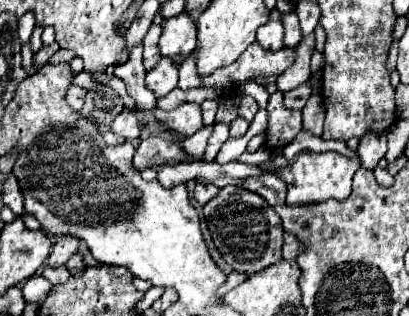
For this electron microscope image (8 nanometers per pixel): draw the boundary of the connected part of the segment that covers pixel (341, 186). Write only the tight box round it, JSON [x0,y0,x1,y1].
[270,151,362,207]

